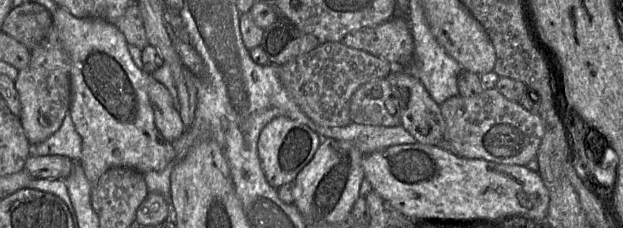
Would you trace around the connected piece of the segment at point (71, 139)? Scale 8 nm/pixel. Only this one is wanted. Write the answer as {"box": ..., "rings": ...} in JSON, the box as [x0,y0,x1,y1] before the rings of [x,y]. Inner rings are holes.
{"box":[30,109,82,162],"rings":[[[70,109],[66,113],[60,128],[46,141],[30,145],[30,156],[65,156],[73,162],[80,162],[82,142],[77,133]]]}

